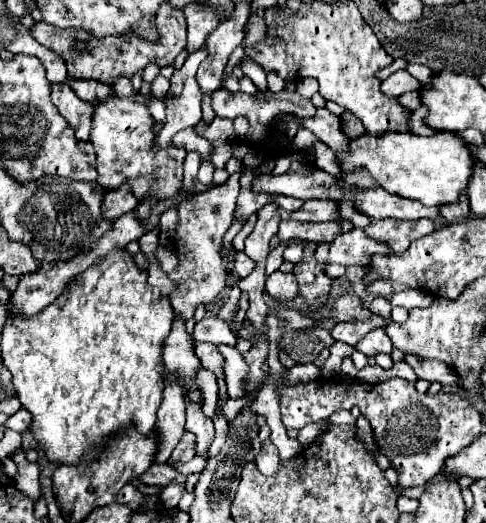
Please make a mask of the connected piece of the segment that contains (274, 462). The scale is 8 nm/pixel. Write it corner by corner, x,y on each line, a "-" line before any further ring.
269,440
261,446
261,452
257,454
255,464
257,464
259,472
263,472
263,476
269,476
269,478
277,476
279,466
281,466
281,458
279,458
277,448

